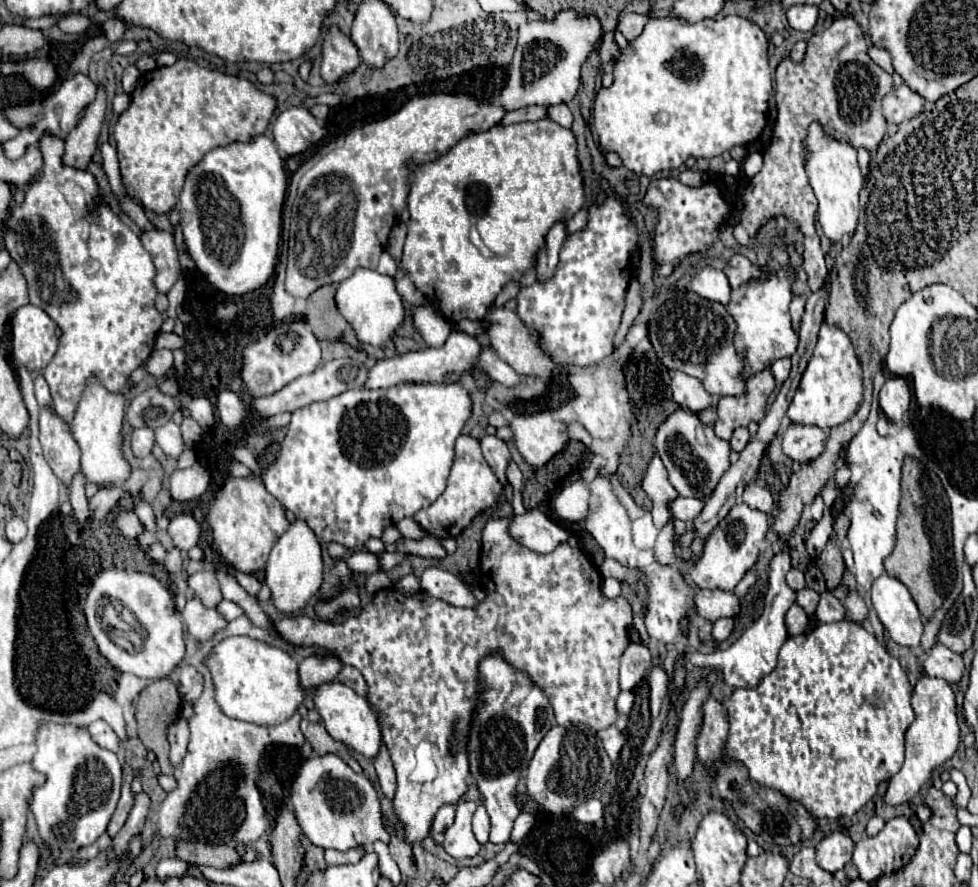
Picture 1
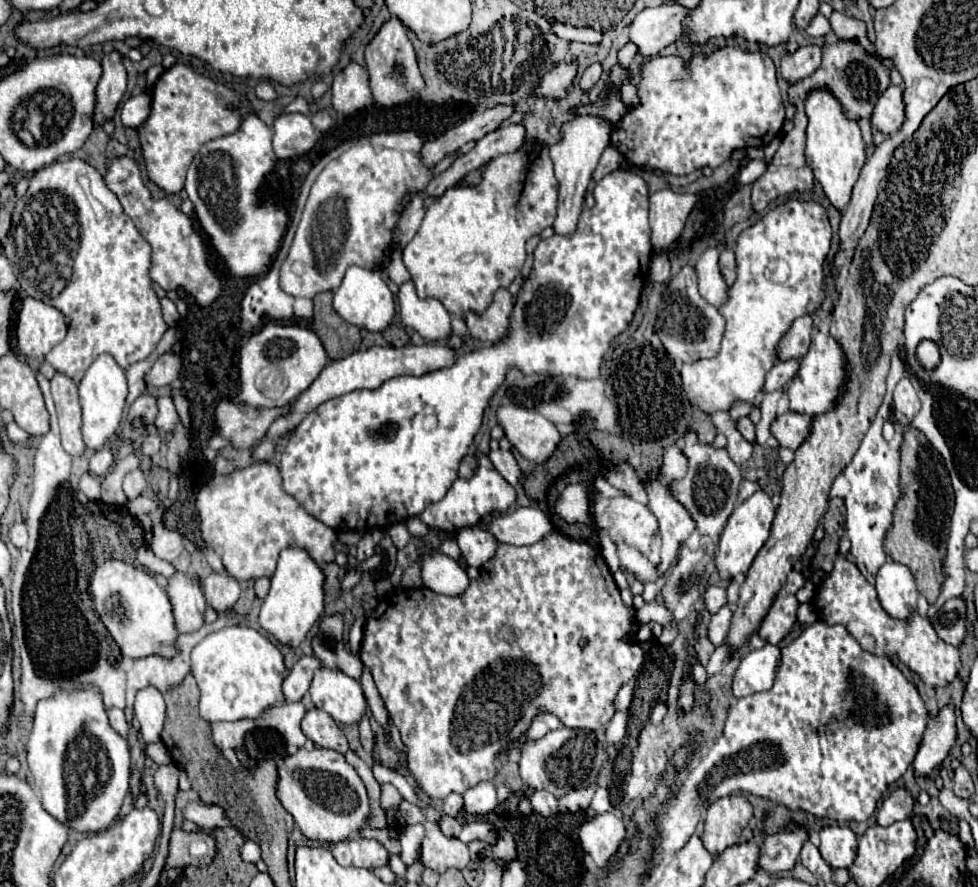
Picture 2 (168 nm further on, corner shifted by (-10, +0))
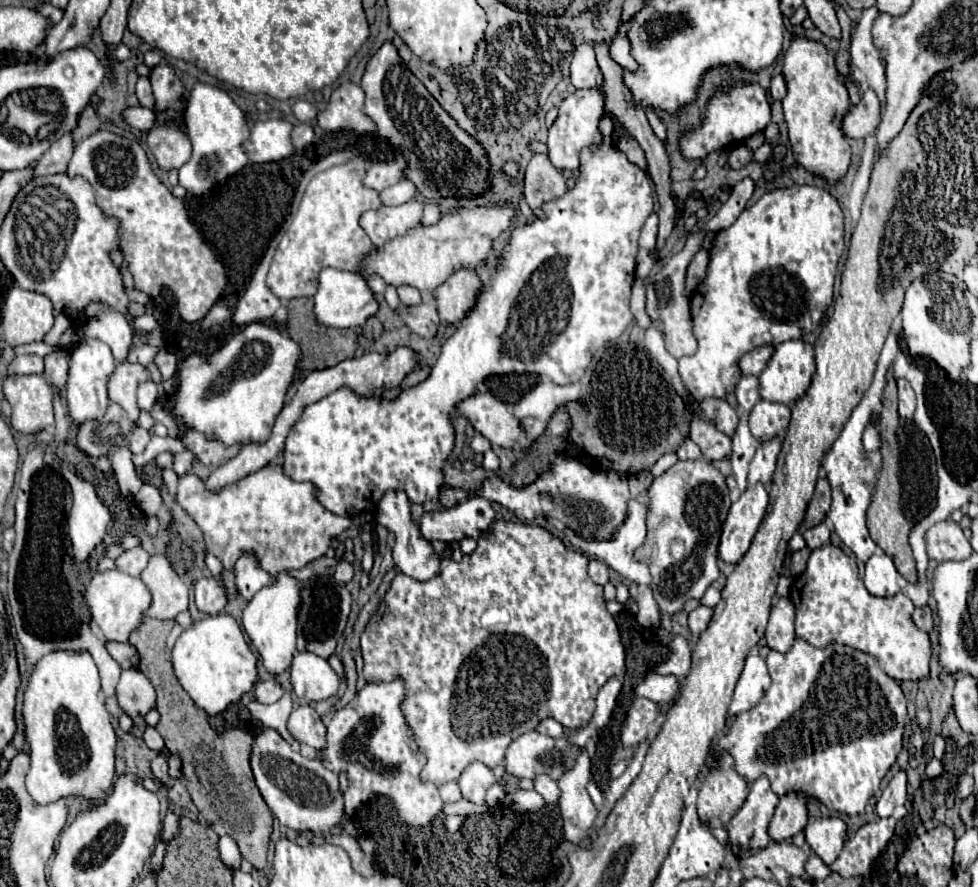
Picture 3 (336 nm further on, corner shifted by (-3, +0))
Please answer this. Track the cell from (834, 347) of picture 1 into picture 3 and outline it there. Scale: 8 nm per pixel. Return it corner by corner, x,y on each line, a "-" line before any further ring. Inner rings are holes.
788,340
788,342
774,344
774,352
768,364
758,374
758,394
762,400
770,400
770,402
780,402
780,404
796,402
796,398
804,396
804,390
808,390
814,370
816,370
814,346
802,340

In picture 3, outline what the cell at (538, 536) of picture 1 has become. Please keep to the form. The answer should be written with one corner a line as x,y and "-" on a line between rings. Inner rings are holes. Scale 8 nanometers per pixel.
470,498
464,504
458,504
450,510
426,512
418,520
420,536
428,542
442,540
454,542
464,536
478,538
480,532
488,530
494,522
494,510
486,498

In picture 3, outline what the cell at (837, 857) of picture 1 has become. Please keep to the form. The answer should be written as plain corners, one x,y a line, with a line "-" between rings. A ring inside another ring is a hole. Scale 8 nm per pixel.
816,818
810,820
804,828
806,842
816,856
822,858
824,864
832,864
846,840
846,824
840,818

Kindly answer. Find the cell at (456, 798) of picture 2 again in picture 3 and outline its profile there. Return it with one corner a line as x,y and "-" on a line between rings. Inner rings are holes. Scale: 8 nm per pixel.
446,782
446,784
442,784
442,786
440,786
440,796
442,796
444,802
456,802
456,800
462,798
460,788
458,788
456,782

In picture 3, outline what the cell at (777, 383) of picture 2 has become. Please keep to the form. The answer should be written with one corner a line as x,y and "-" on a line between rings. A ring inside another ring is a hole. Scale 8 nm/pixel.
742,376
740,382
736,384
734,396
736,396
738,408
752,410
752,406
760,400
760,396
758,396
758,378
756,376

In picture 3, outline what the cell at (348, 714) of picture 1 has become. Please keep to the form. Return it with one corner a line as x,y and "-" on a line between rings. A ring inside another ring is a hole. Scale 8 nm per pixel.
298,652
290,664
290,682
298,698
326,700
338,690
338,676
330,664
308,652

